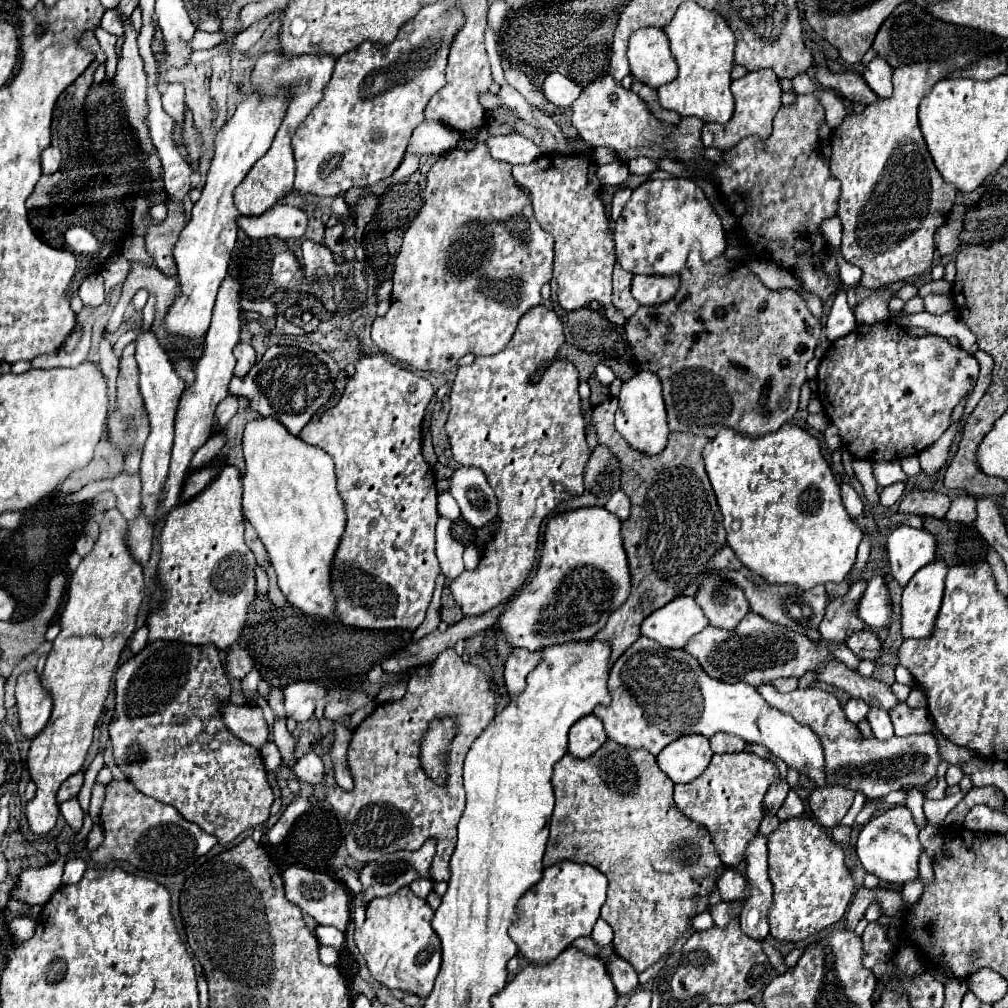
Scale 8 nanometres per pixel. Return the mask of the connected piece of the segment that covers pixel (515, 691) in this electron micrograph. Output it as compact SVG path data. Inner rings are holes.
M515 648L511 652L509 660L505 662L505 692L507 692L509 698L517 698L525 690L525 678L541 662L541 652L543 652L543 648L539 648L537 652L529 652L525 648Z

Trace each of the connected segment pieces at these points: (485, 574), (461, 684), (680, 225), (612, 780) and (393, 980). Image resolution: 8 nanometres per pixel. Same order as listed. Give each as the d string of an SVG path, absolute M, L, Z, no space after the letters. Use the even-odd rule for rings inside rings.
M539 304L531 308L525 318L517 324L511 342L495 356L475 358L471 366L461 366L451 386L451 410L447 416L447 436L453 458L459 464L481 468L497 494L501 528L497 536L487 544L479 566L473 572L463 572L451 586L455 602L461 606L465 616L477 616L501 600L509 598L519 584L527 578L535 560L537 534L541 520L563 500L583 494L583 468L589 460L589 448L585 442L585 424L581 416L579 392L577 392L577 370L573 368L551 368L559 346L565 342L563 324L559 316Z
M455 650L441 652L429 666L417 668L407 684L407 692L397 702L379 704L355 730L349 744L349 770L355 780L355 788L351 792L341 790L339 786L327 786L325 796L333 804L333 808L345 818L345 842L347 852L353 860L361 864L369 864L377 860L381 852L397 852L397 850L419 850L427 838L437 840L437 852L433 858L433 880L449 880L449 858L453 854L457 842L457 822L465 808L465 790L461 768L467 750L473 740L491 724L495 716L495 694L491 692L491 682L483 674L481 668L473 664L463 664L463 660L455 654ZM439 718L453 718L457 724L457 732L449 742L449 748L443 758L445 782L437 784L427 776L421 766L421 742L429 724Z
M669 178L643 182L625 204L615 232L615 254L623 270L631 274L675 276L687 268L687 254L699 250L703 262L711 262L727 250L725 230L705 192L693 180Z
M607 740L587 760L565 754L563 760L555 764L553 790L557 802L551 816L551 834L543 866L553 866L563 860L587 862L607 876L609 888L601 918L613 928L613 948L617 956L627 960L631 968L641 974L675 946L691 928L695 914L707 910L707 896L713 892L723 868L713 838L705 826L677 810L673 802L673 782L661 772L655 756L645 750L629 750Z
M401 888L393 896L377 898L367 904L367 918L365 924L355 930L355 942L367 960L371 976L379 984L423 998L429 996L441 966L441 944L431 928L431 920L433 908L409 888Z

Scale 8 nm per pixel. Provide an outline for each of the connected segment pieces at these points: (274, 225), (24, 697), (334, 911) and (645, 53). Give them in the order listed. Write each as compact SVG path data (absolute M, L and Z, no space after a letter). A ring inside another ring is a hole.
M275 204L261 216L241 216L237 220L239 228L243 228L249 238L277 236L283 240L301 238L305 234L307 222L307 214L301 208L289 204Z
M35 672L21 674L15 686L17 712L19 712L19 730L23 738L33 740L47 724L51 716L51 700L43 690L41 680Z
M297 864L287 868L282 874L285 884L285 896L289 902L297 904L303 912L313 916L321 926L333 926L337 930L345 930L349 924L349 898L341 883L325 872L313 872Z
M661 28L637 30L627 48L631 74L643 84L659 88L677 76L677 64L669 50L669 38Z

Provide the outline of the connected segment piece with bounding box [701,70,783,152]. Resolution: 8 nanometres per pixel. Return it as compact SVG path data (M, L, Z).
M759 70L759 72L749 72L743 78L735 80L731 84L733 96L735 96L735 112L733 118L727 124L705 124L703 126L703 144L707 148L717 148L717 150L731 150L737 146L737 142L741 142L747 136L759 136L759 138L769 138L771 136L771 124L775 114L781 108L781 86L779 86L779 78L773 70Z

